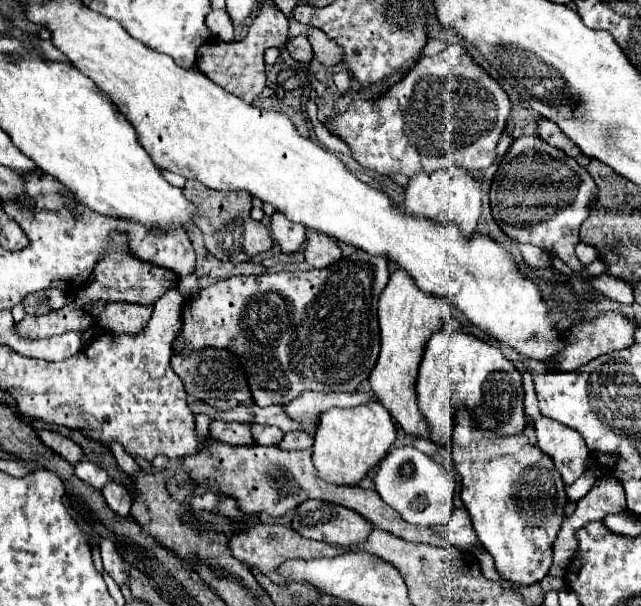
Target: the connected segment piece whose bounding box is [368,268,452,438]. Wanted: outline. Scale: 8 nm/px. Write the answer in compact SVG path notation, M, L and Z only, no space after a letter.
M392 268L390 280L378 300L378 322L380 322L380 356L370 372L370 386L376 398L388 408L400 428L414 438L428 438L428 422L418 408L416 398L416 376L424 354L426 340L440 330L442 322L452 310L450 300L430 296L416 288L414 280L398 268Z

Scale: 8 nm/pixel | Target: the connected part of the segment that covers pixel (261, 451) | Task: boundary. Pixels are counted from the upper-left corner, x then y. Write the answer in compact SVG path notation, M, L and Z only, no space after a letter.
M208 438L204 450L200 450L198 454L186 456L182 464L194 482L200 482L204 486L208 484L212 488L216 484L220 492L228 492L232 498L238 500L240 510L250 512L250 514L268 512L270 516L282 516L288 510L296 508L298 504L314 498L314 500L346 506L362 514L362 518L372 522L376 528L386 530L408 542L426 542L426 544L442 546L442 548L450 548L450 546L468 548L470 544L476 542L470 516L464 508L456 508L446 526L422 526L422 528L414 526L402 520L402 516L398 516L394 508L386 506L384 500L376 494L376 490L364 490L360 486L354 486L354 490L340 490L336 484L322 480L312 464L312 450L278 450L276 446L258 446L258 444L228 446L228 444L218 444L212 438Z

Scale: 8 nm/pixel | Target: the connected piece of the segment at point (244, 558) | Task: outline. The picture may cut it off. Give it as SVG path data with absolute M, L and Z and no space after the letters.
M256 522L248 530L242 530L242 532L234 534L230 538L230 542L228 542L228 550L242 564L246 564L250 568L256 568L260 574L268 576L274 584L282 584L284 582L284 578L280 578L276 574L276 568L284 560L290 560L290 558L304 558L304 560L310 560L310 558L332 558L336 554L348 552L344 548L334 548L334 546L330 546L326 542L306 540L304 536L298 536L298 532L294 532L292 528L286 528L286 526L280 526L280 524L262 524L262 522Z

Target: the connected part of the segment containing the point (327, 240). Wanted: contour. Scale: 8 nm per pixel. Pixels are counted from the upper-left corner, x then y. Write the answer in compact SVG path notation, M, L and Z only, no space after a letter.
M312 232L308 242L306 242L306 250L304 250L304 256L306 256L306 262L314 268L326 268L326 264L332 264L336 262L342 252L340 252L340 246L336 244L334 238L326 236L326 234L318 234L318 232Z

